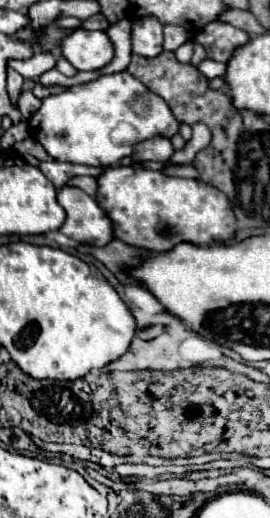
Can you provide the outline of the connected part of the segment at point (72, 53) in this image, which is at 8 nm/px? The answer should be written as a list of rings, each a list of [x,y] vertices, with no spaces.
[[[76,28],[62,42],[62,56],[76,70],[100,70],[114,58],[114,46],[106,32]]]

